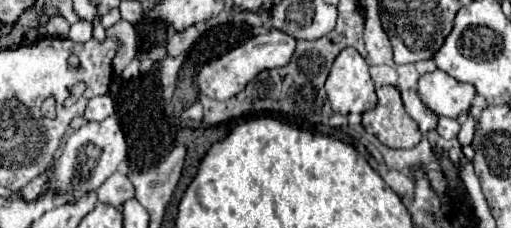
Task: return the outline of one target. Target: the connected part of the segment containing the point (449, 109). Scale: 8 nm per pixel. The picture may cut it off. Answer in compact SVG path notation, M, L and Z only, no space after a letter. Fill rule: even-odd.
M435 70L423 74L419 78L419 98L431 108L437 116L459 118L467 114L475 96L475 88L471 84L457 82L443 70Z

